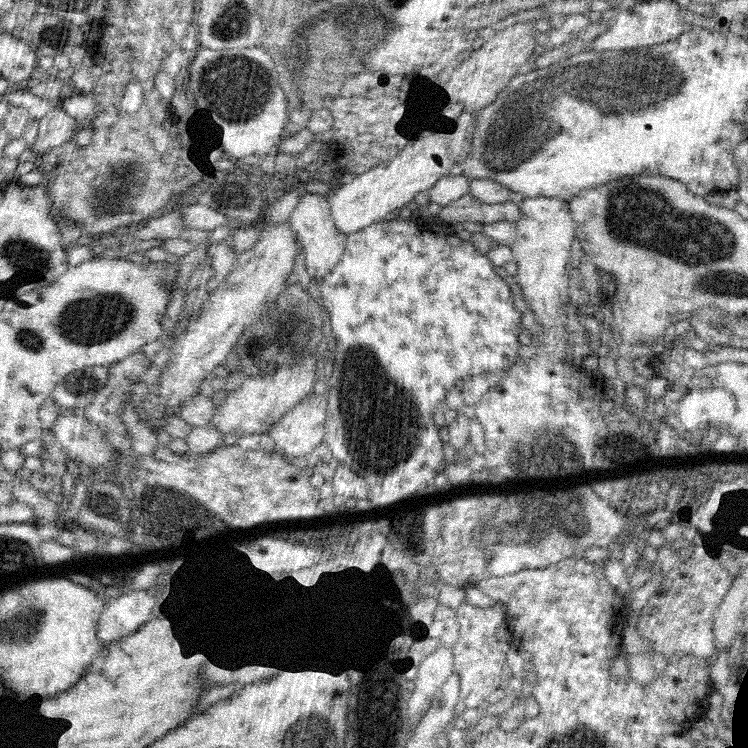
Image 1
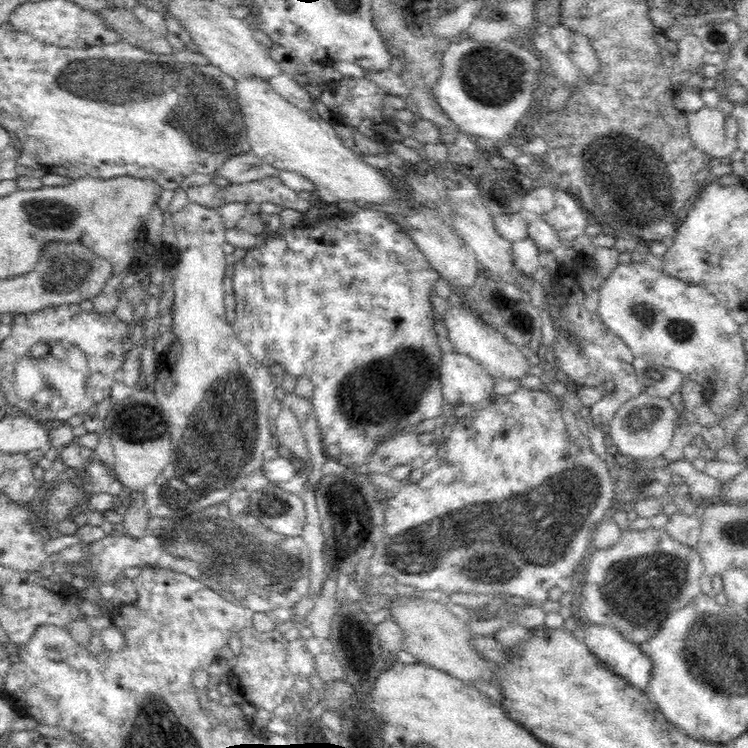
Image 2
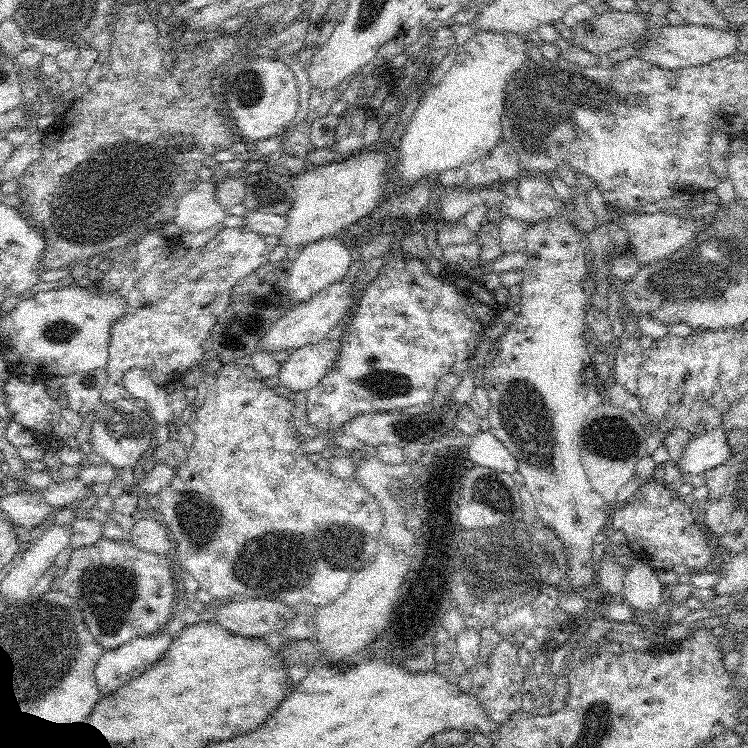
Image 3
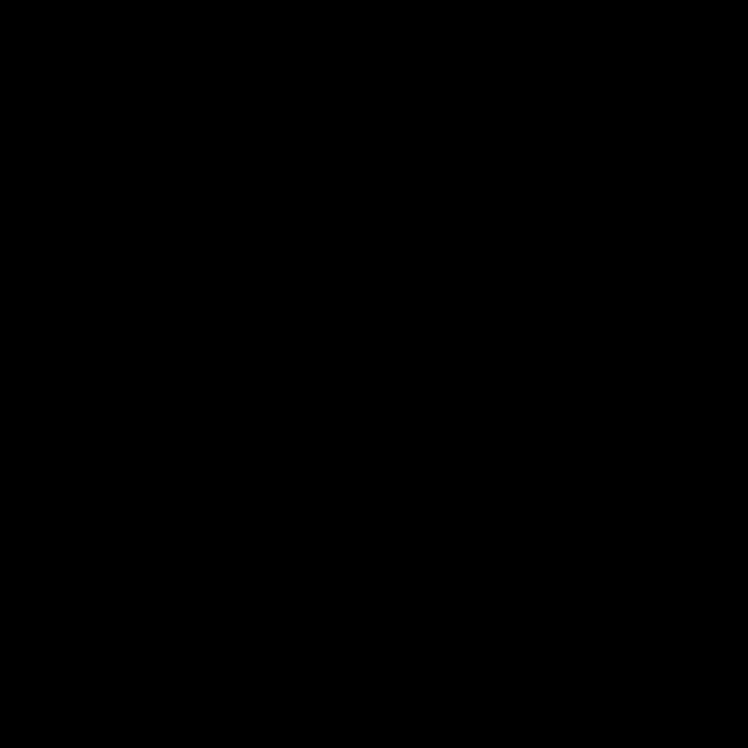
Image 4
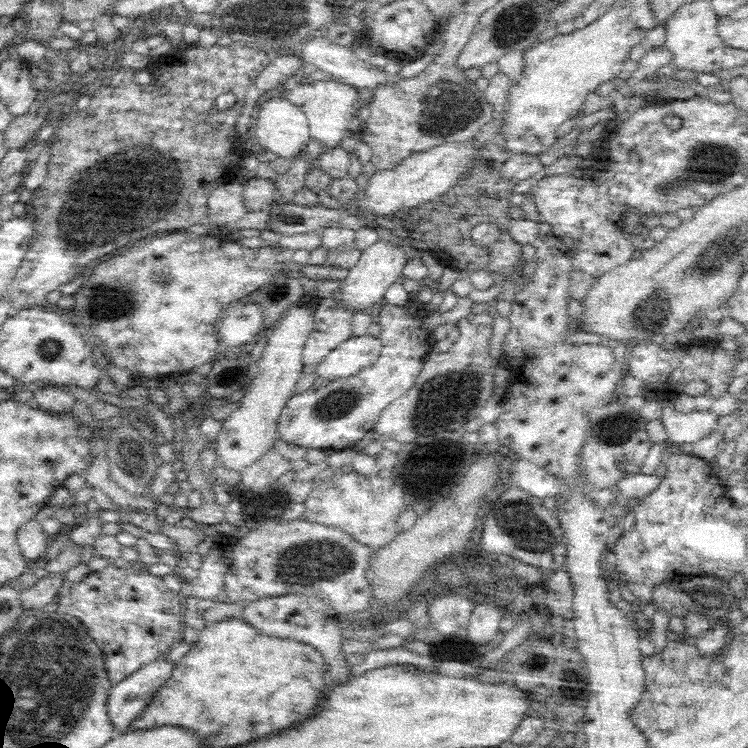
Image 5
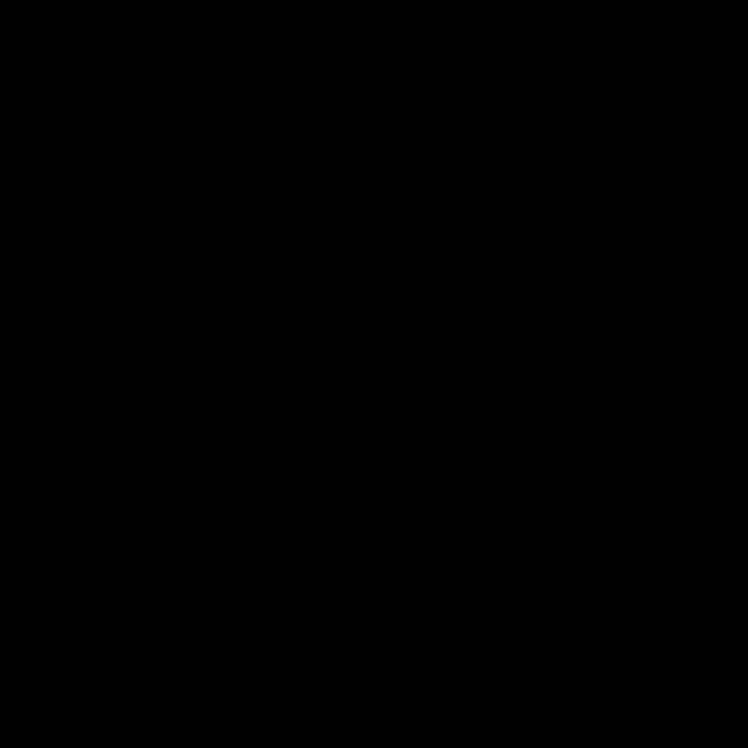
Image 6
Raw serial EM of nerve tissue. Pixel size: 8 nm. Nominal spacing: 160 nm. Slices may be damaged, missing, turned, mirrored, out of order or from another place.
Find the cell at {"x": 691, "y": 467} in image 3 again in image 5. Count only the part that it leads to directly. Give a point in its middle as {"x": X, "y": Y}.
{"x": 680, "y": 428}

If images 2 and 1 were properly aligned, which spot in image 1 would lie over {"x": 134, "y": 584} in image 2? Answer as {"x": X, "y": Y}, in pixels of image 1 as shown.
{"x": 613, "y": 572}

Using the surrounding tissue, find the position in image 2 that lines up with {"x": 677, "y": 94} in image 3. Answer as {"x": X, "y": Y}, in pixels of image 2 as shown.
{"x": 47, "y": 70}

